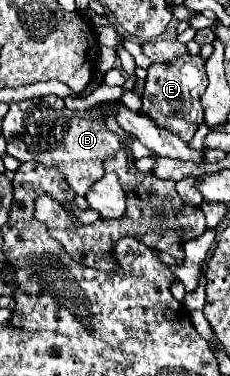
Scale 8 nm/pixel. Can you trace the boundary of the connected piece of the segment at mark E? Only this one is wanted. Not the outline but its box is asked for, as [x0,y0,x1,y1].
[143,55,207,141]

